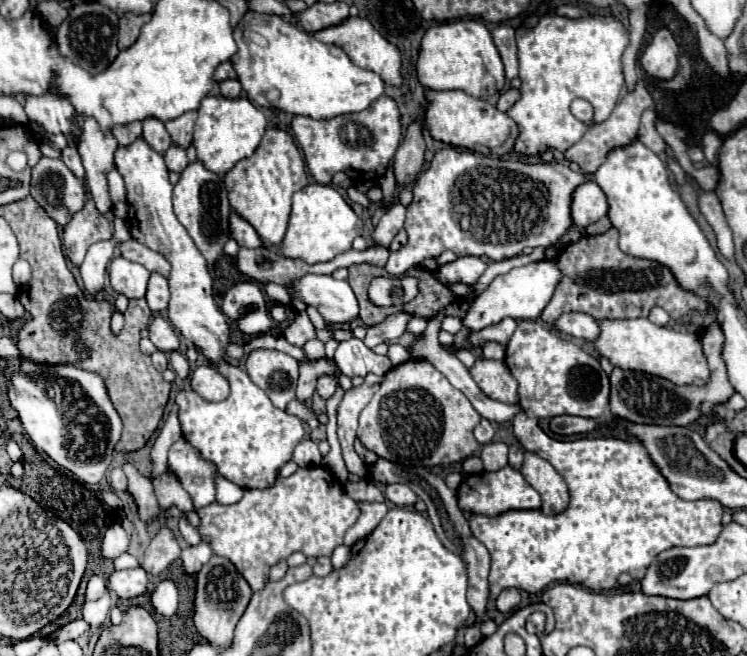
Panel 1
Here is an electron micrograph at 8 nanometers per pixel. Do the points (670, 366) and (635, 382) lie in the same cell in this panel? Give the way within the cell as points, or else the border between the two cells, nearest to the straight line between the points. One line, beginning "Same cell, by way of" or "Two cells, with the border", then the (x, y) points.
Two cells, with the border (614, 367), (662, 377), (678, 386), (707, 385), (710, 381), (710, 369), (706, 353), (703, 351), (700, 333)

